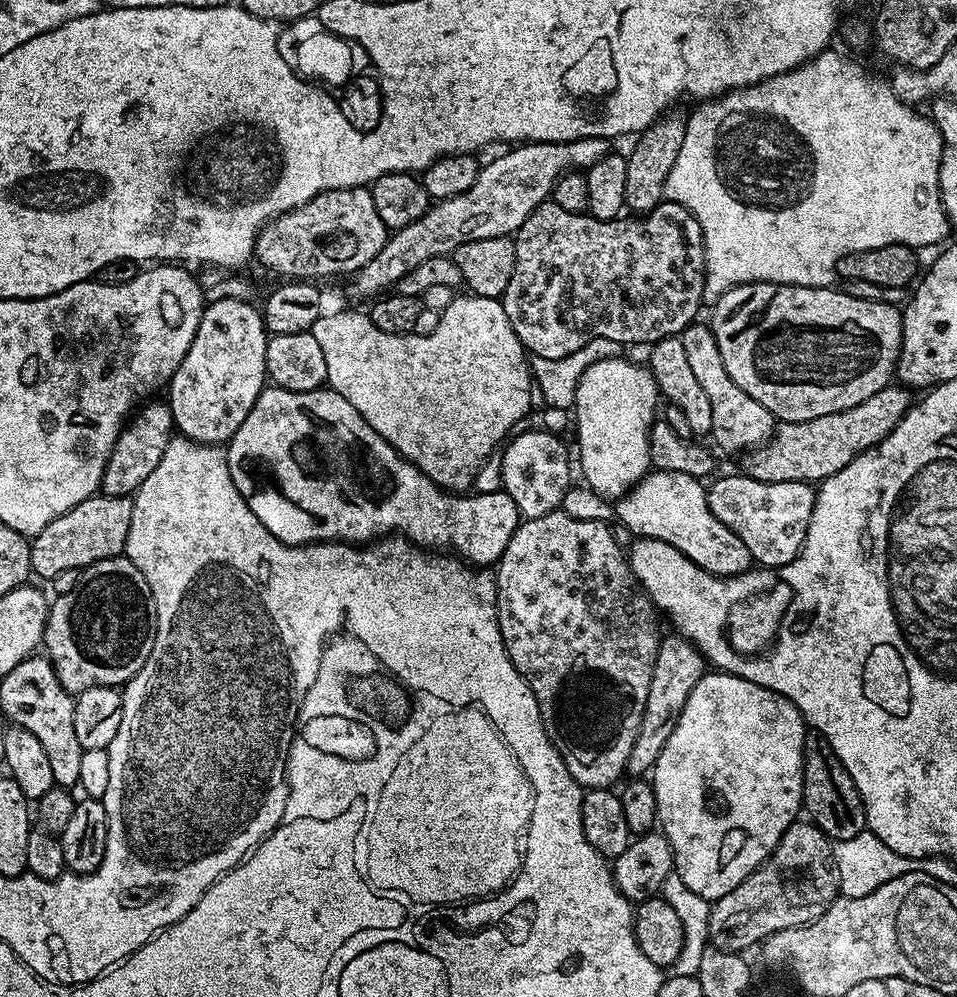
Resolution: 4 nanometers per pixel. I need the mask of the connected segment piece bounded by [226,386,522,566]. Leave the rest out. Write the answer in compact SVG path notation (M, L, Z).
M275 386L265 387L264 391L260 393L260 397L254 402L250 414L246 414L242 426L238 426L232 439L227 441L226 451L230 476L234 478L234 486L242 494L246 506L250 506L250 510L254 510L254 516L276 538L287 544L343 542L363 546L377 538L383 538L389 534L399 534L405 540L411 540L413 544L425 550L453 548L460 555L457 557L469 565L492 566L499 561L506 546L510 546L510 538L522 519L518 506L514 506L514 498L510 498L510 494L506 494L503 490L494 493L449 494L445 489L439 488L430 477L422 474L420 468L414 467L400 451L394 446L390 446L390 442L386 442L386 438L382 438L382 434L378 434L378 430L374 430L374 426L370 426L370 422L366 422L366 418L362 418L362 414L358 414L358 410L354 410L354 406L350 406L350 402L346 398L342 398L342 394L332 391L327 386L315 388L309 392L295 392Z

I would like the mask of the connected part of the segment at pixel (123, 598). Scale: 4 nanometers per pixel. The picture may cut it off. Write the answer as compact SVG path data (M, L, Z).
M121 554L94 562L83 569L82 576L83 583L70 590L70 594L56 596L51 601L42 643L43 651L58 674L58 682L62 682L67 692L73 694L91 688L115 688L127 684L138 670L142 670L146 658L150 658L156 637L156 607L150 582L142 578L142 570L138 570L127 556Z

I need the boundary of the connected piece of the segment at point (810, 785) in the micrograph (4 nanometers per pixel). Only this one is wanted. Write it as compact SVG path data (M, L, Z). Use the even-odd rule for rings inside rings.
M811 730L804 733L804 802L805 813L809 812L811 823L815 824L829 840L835 842L854 838L854 834L862 834L868 826L864 803L858 794L858 786L854 786L854 778L842 766L838 754L826 742L821 732Z

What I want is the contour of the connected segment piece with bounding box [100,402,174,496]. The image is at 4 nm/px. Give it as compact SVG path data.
M145 403L120 431L120 437L110 454L104 476L100 479L103 495L126 496L135 493L136 489L142 486L142 482L146 482L146 478L154 474L158 462L162 462L162 454L174 435L172 412L168 409L167 403L152 403Z

